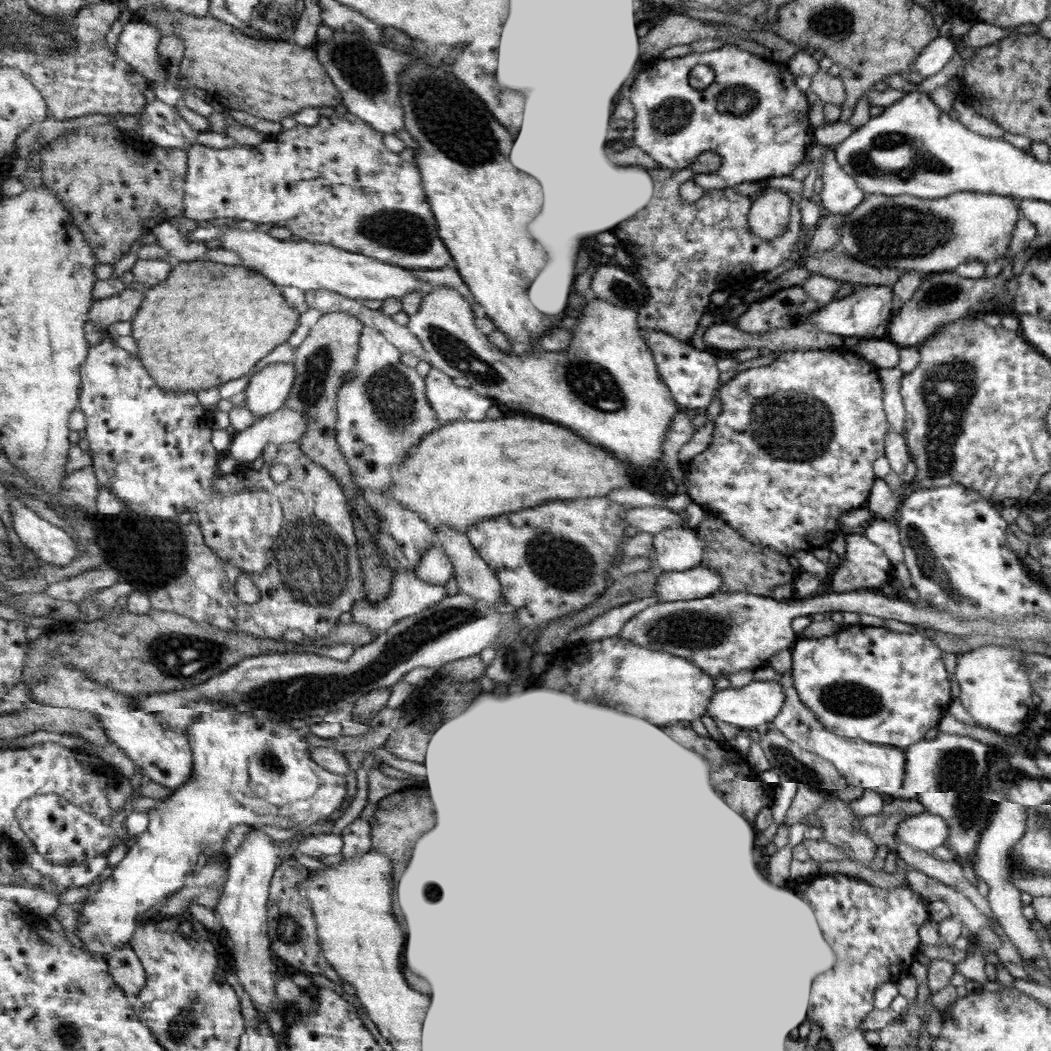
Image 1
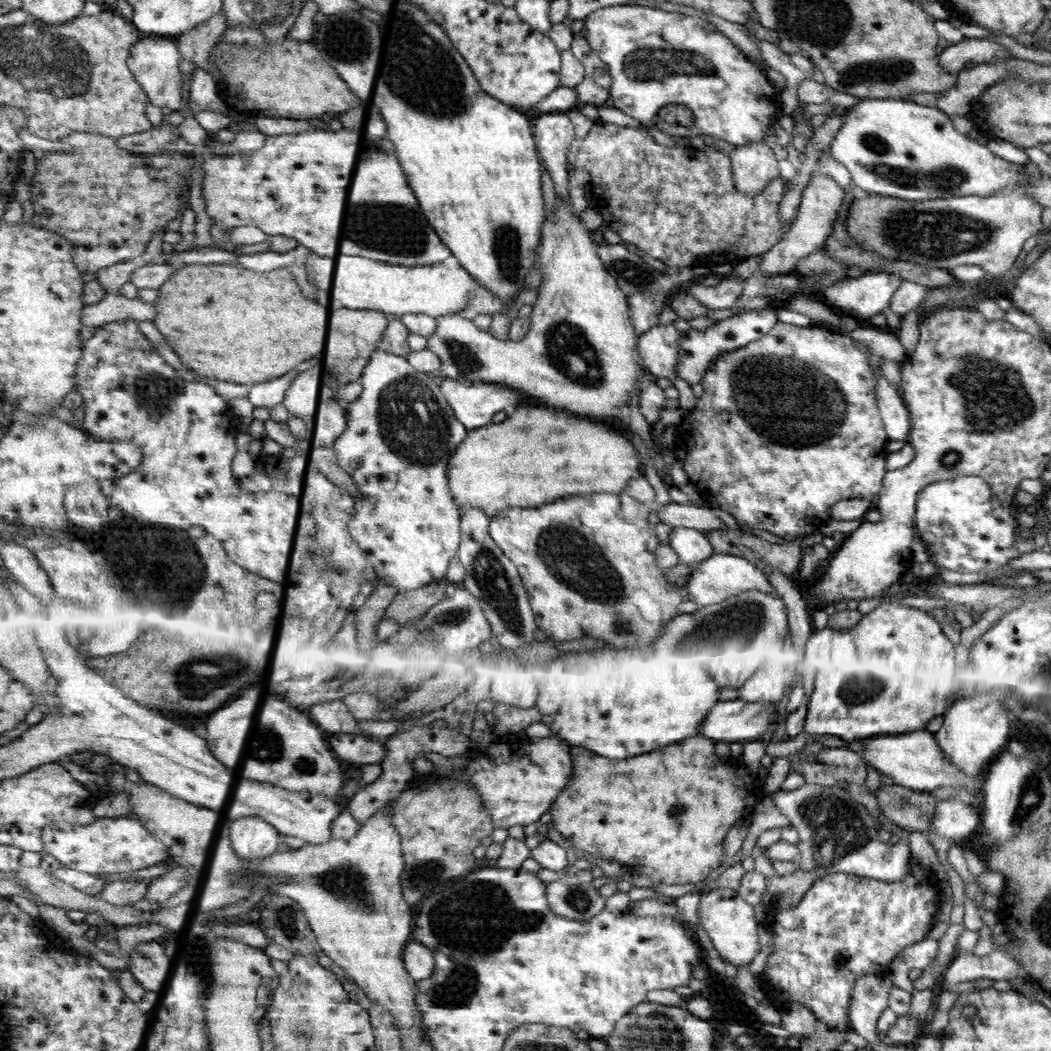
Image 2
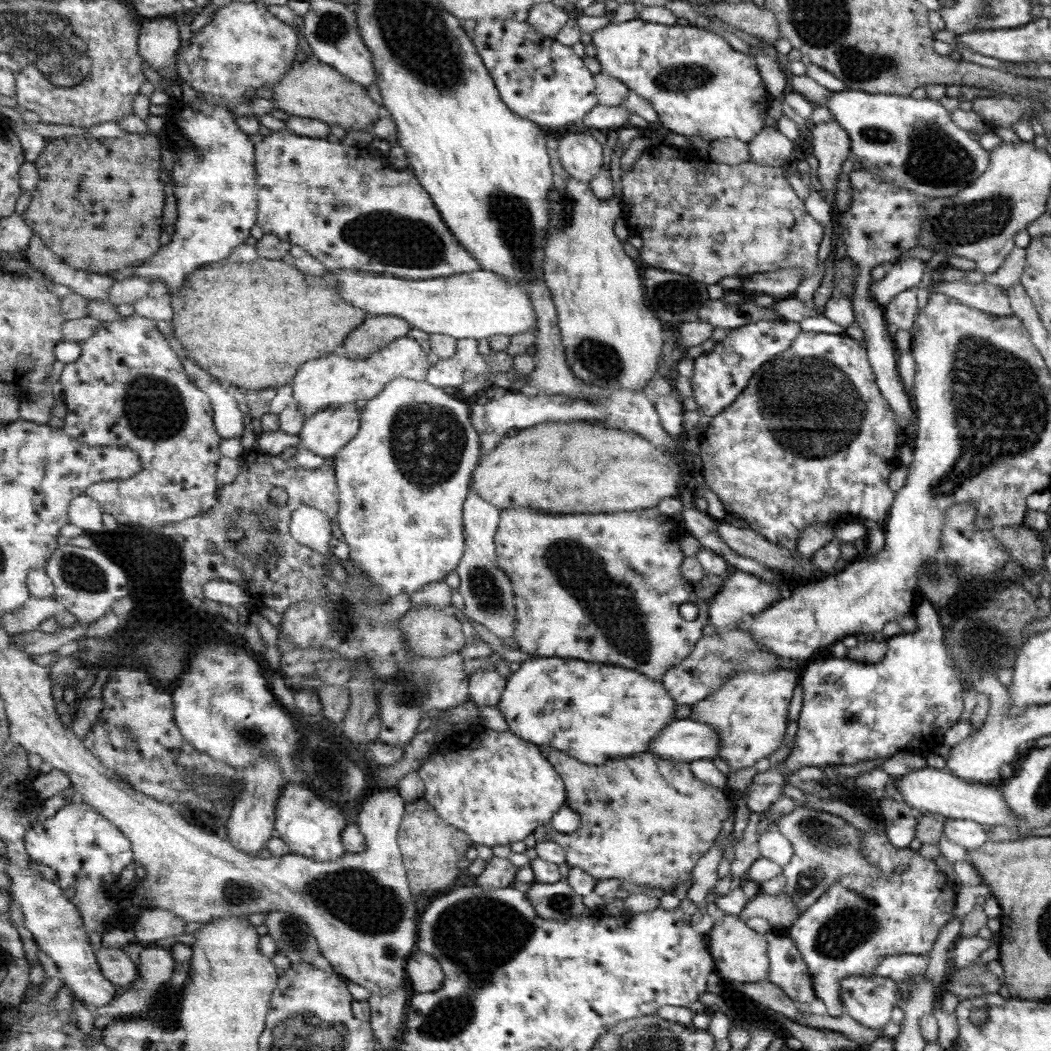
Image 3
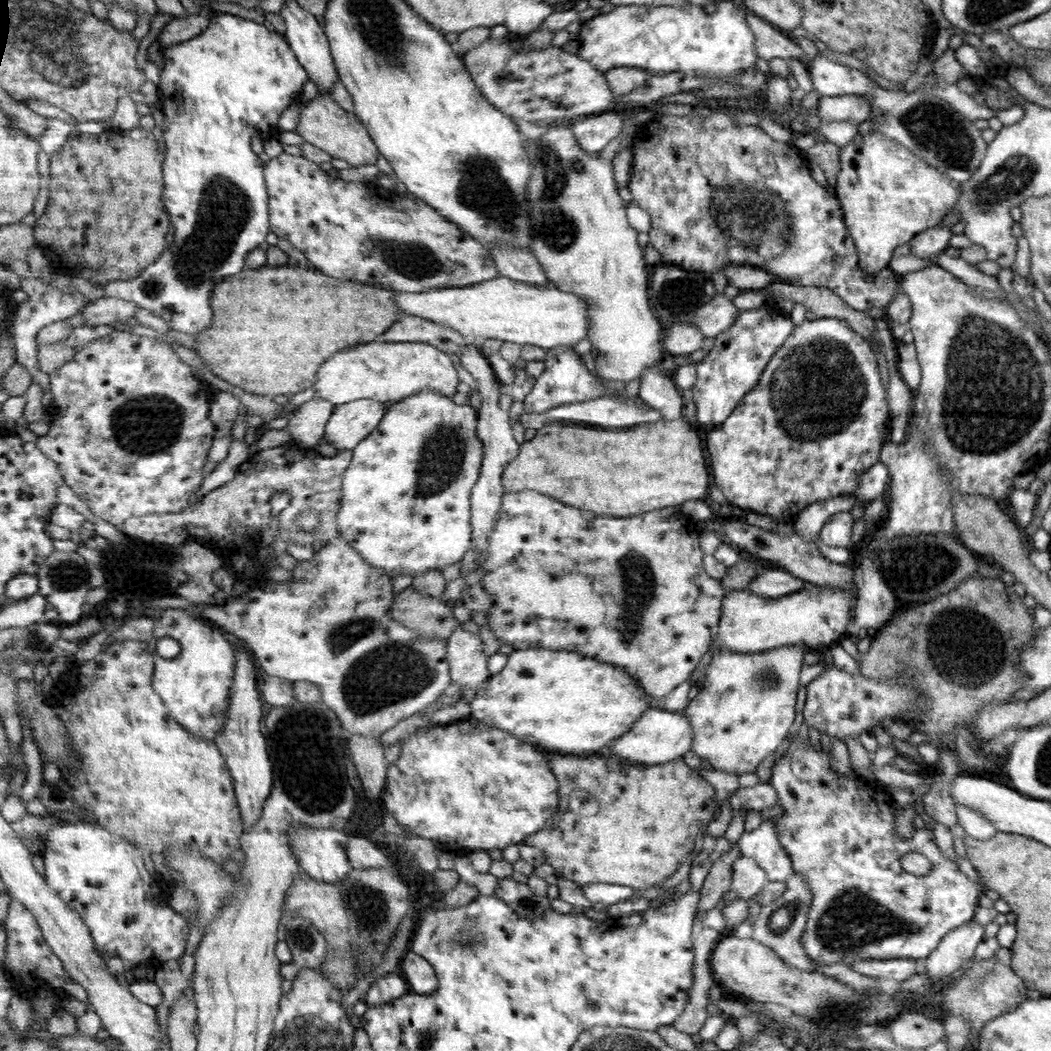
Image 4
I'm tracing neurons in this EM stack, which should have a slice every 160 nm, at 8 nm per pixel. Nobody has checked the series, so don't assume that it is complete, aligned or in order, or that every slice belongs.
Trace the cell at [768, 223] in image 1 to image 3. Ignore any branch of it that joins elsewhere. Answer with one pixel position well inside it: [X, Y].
[771, 148]

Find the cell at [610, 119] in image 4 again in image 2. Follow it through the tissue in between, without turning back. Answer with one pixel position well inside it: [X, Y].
[554, 136]

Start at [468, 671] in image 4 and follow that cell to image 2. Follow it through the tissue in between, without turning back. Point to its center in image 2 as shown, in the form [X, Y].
[516, 688]

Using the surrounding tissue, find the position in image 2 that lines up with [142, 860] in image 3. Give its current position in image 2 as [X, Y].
[181, 864]

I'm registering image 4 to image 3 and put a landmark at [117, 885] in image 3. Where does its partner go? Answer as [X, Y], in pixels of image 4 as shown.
[135, 904]

